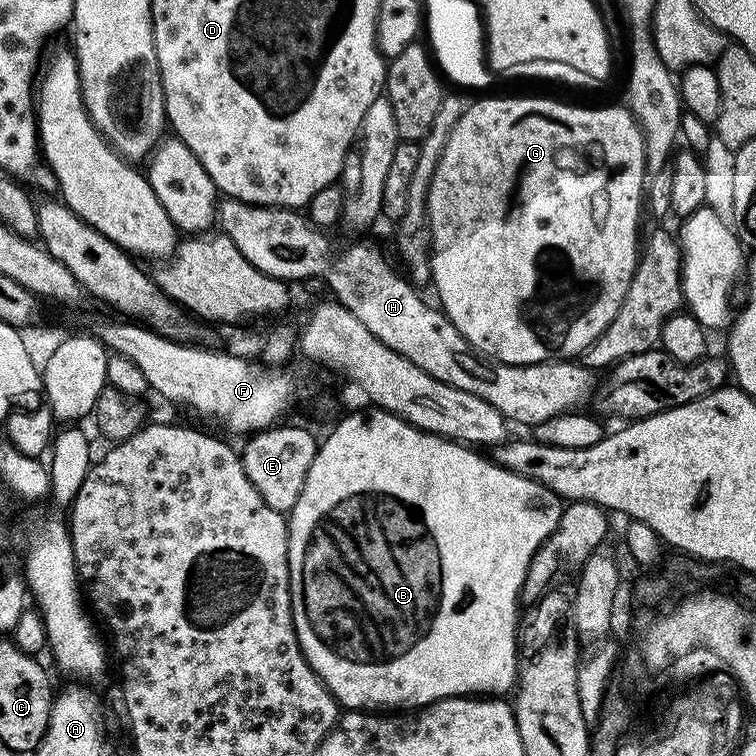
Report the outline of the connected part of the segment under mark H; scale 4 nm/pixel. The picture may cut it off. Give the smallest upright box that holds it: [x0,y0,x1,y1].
[218,198,593,426]

